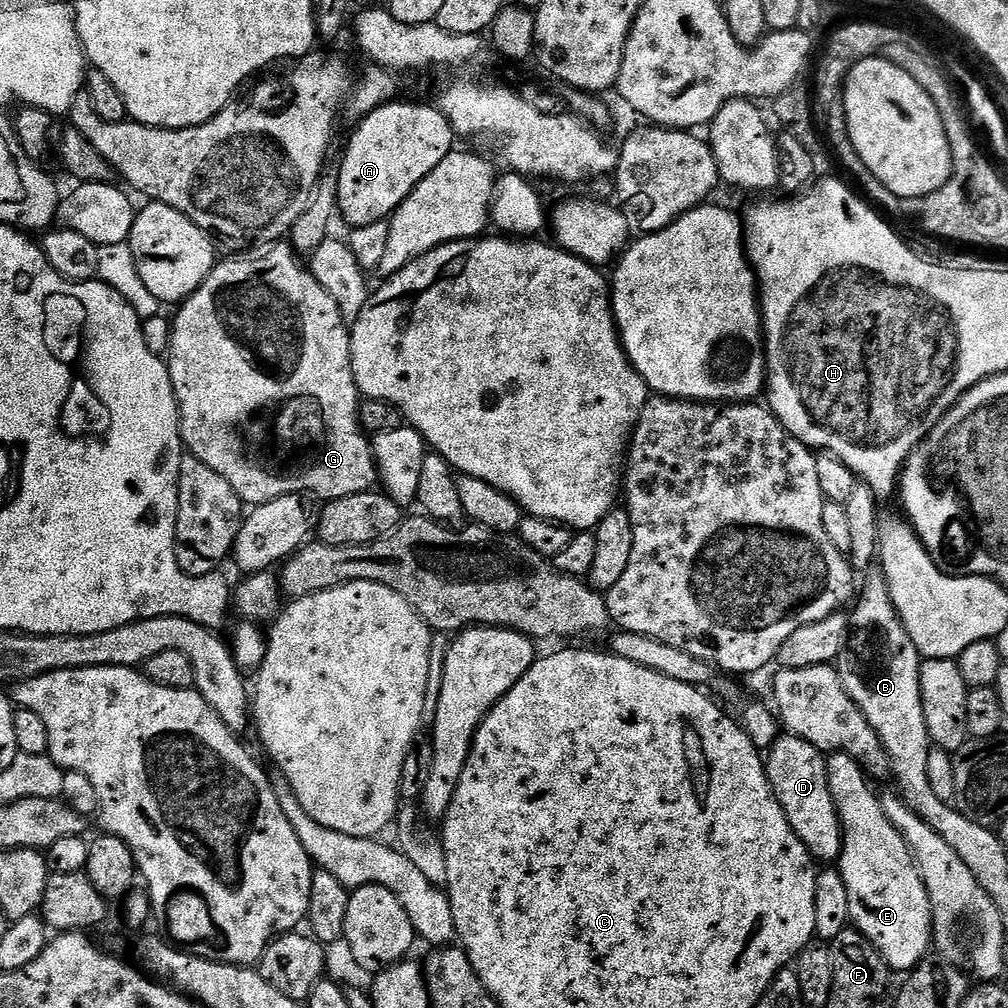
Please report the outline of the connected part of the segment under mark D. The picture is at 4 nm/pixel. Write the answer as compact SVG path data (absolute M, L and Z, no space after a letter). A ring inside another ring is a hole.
M791 734L777 735L771 748L766 752L766 771L768 787L774 790L776 802L782 806L784 819L790 822L792 835L800 839L806 846L809 857L816 860L839 861L840 851L844 845L844 827L840 824L840 815L834 802L834 794L830 794L828 781L828 762L825 753L819 752L814 745Z

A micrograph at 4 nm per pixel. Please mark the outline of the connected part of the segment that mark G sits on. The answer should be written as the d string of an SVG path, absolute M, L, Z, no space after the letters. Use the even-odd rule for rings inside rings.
M276 242L271 246L265 247L261 252L264 252L261 256L252 256L256 254L244 254L239 258L228 258L232 260L221 259L216 267L213 268L211 274L209 274L202 282L202 286L198 286L198 290L194 290L194 294L190 294L187 300L183 301L183 303L175 309L175 312L177 312L176 317L172 320L172 337L168 340L168 356L166 355L166 363L168 365L168 374L170 376L170 382L172 383L172 389L176 395L176 405L180 411L180 439L183 447L187 449L191 455L198 457L202 462L206 462L206 466L210 466L210 470L218 470L218 474L222 474L222 478L226 478L226 482L230 482L230 486L234 486L234 490L240 495L241 501L248 506L265 504L271 500L277 500L283 496L291 496L293 494L311 494L313 497L321 496L321 501L327 502L330 500L337 500L338 498L353 496L354 494L362 494L363 492L375 489L378 484L376 459L372 453L371 439L369 439L364 429L360 426L359 411L362 393L360 389L356 387L356 379L352 373L352 338L349 325L340 313L339 306L336 304L334 298L322 288L318 279L314 278L314 274L305 267L301 257L293 252L291 243Z

